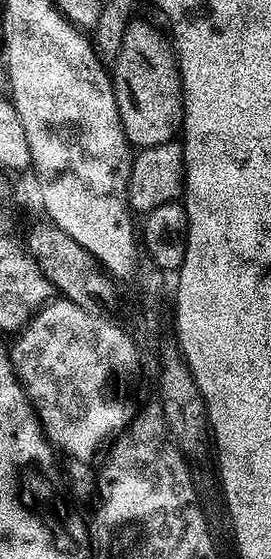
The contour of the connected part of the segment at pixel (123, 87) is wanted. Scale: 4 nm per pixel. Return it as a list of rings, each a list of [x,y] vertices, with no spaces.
[[[136,18],[129,22],[122,36],[121,48],[110,68],[112,88],[116,91],[118,114],[124,133],[129,144],[140,150],[171,141],[181,131],[184,122],[184,87],[180,81],[178,53],[169,33],[161,28],[155,28],[148,20]]]

